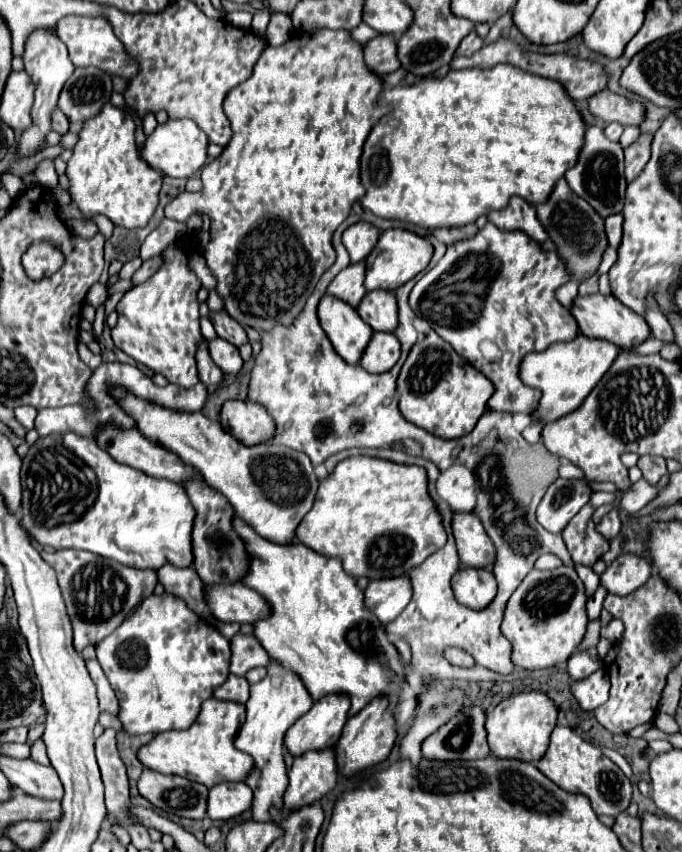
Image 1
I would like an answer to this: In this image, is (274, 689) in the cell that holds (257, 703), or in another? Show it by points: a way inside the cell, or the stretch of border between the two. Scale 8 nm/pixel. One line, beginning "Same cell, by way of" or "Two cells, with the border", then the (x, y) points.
Same cell, by way of (257, 702), (268, 698)

